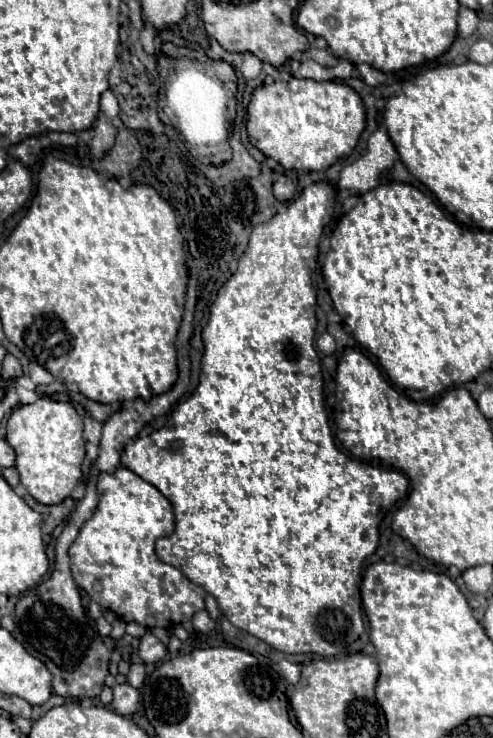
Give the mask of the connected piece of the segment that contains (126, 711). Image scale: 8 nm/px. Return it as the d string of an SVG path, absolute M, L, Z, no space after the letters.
M128 683L116 685L114 689L114 699L112 699L112 709L120 715L132 715L138 709L138 691L130 687Z

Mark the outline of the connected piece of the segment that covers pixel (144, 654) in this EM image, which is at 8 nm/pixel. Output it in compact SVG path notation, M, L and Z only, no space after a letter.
M146 631L140 639L140 649L138 655L144 659L144 663L158 663L166 655L166 647L158 637L154 637L150 631Z

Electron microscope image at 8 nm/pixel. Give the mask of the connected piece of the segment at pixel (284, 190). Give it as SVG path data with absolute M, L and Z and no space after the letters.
M278 175L278 179L274 181L274 197L278 201L290 201L294 197L294 191L296 183L288 175Z

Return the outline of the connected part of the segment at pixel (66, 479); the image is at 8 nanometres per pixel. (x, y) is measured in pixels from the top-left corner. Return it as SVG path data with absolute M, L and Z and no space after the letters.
M46 397L36 399L30 405L22 405L12 411L8 421L6 441L16 451L16 471L22 487L42 505L56 505L70 497L76 483L82 479L84 461L84 437L82 417L72 403L50 401Z

